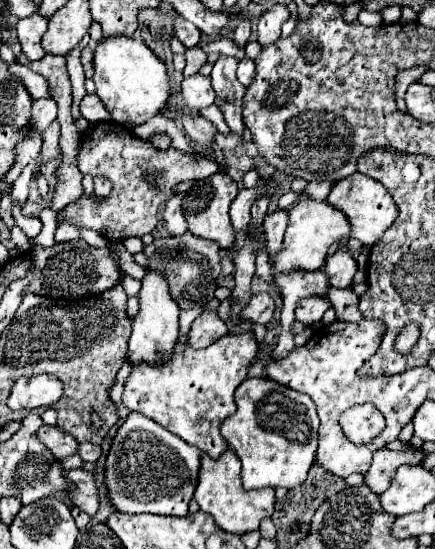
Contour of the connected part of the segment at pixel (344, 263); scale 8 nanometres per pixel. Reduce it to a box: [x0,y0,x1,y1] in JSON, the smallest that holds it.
[324,250,358,288]

